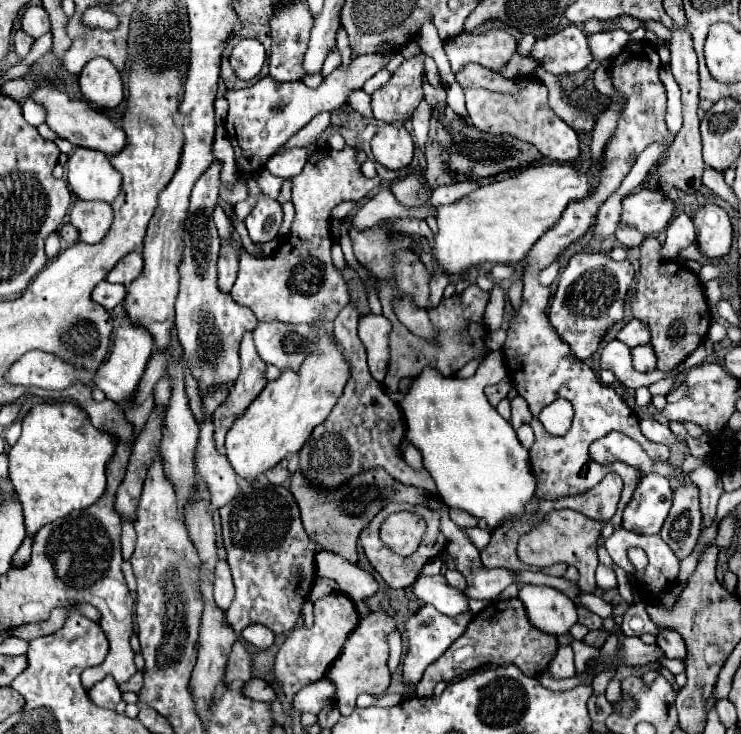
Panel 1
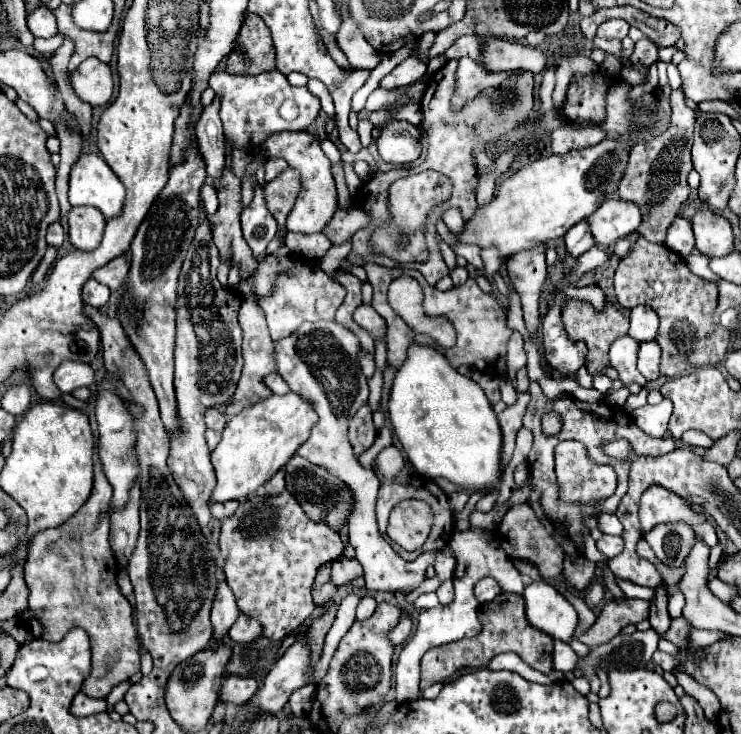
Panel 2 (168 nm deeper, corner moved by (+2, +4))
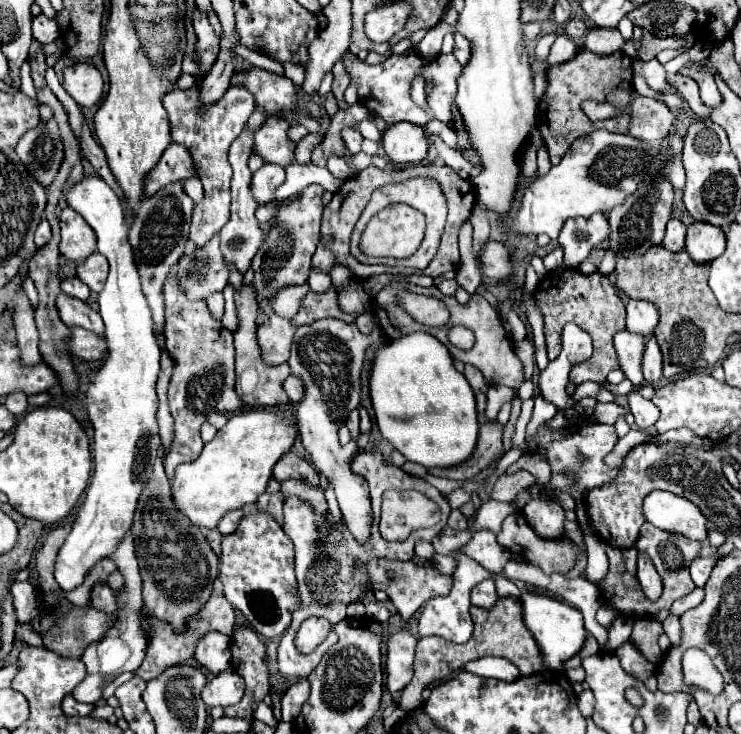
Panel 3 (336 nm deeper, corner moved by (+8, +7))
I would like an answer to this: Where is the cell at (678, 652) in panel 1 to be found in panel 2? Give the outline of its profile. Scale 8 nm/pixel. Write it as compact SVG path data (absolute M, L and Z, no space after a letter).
M658 590L656 596L654 596L654 600L652 600L652 608L650 608L650 618L648 618L648 622L652 624L652 628L654 628L660 636L666 634L666 630L670 628L670 622L672 622L666 606L668 606L668 594L666 594L664 590Z

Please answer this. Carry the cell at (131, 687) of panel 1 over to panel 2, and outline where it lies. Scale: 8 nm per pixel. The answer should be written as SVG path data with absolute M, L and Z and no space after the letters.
M124 680L124 684L120 684L120 686L114 686L112 690L110 690L110 694L108 694L108 710L112 710L114 708L114 704L118 702L118 700L122 700L124 698L124 694L128 692L128 688L132 686L132 682L130 680Z

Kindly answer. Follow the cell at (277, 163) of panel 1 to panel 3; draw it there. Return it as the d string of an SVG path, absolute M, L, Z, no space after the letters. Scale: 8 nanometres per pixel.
M262 165L254 175L252 175L252 181L250 181L250 189L252 189L252 195L256 197L256 203L258 205L268 205L274 201L274 191L278 185L282 185L286 179L286 173L280 165Z

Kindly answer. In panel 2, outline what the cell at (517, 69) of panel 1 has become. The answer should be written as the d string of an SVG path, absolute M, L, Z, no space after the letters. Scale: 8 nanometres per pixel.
M460 58L456 72L456 94L452 98L452 108L460 110L476 94L492 94L496 88L506 86L512 78L512 72L488 72L482 64L476 64L470 58Z

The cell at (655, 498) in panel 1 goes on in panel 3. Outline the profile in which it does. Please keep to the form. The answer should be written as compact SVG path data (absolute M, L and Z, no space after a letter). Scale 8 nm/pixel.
M652 491L644 499L644 515L654 527L680 533L688 539L704 541L708 537L706 517L702 511L684 497L668 491Z

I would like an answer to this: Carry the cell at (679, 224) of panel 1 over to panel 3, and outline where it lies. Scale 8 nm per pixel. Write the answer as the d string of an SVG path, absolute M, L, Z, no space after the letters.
M670 219L668 227L666 227L666 237L664 237L664 247L668 251L682 251L684 249L684 241L686 241L686 225L678 219Z

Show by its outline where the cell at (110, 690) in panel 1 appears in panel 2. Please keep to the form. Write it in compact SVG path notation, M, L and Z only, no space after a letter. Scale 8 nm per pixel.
M84 692L76 694L70 712L74 716L90 716L90 714L98 714L98 712L106 712L106 698L90 698Z

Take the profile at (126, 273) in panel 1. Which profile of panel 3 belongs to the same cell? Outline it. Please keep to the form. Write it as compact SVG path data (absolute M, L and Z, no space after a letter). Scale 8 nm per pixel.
M92 253L88 259L78 263L76 271L78 271L78 277L90 287L90 291L100 293L108 275L108 261L100 253Z

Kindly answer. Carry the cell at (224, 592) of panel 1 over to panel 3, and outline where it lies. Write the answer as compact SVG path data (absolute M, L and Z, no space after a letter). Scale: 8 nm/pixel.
M216 631L204 635L198 641L194 657L212 675L226 671L230 667L230 637Z

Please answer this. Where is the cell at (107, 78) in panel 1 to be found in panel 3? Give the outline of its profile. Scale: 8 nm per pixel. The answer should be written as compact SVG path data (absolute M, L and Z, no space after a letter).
M74 63L64 69L64 89L80 107L92 107L100 101L104 81L100 71L90 63Z

